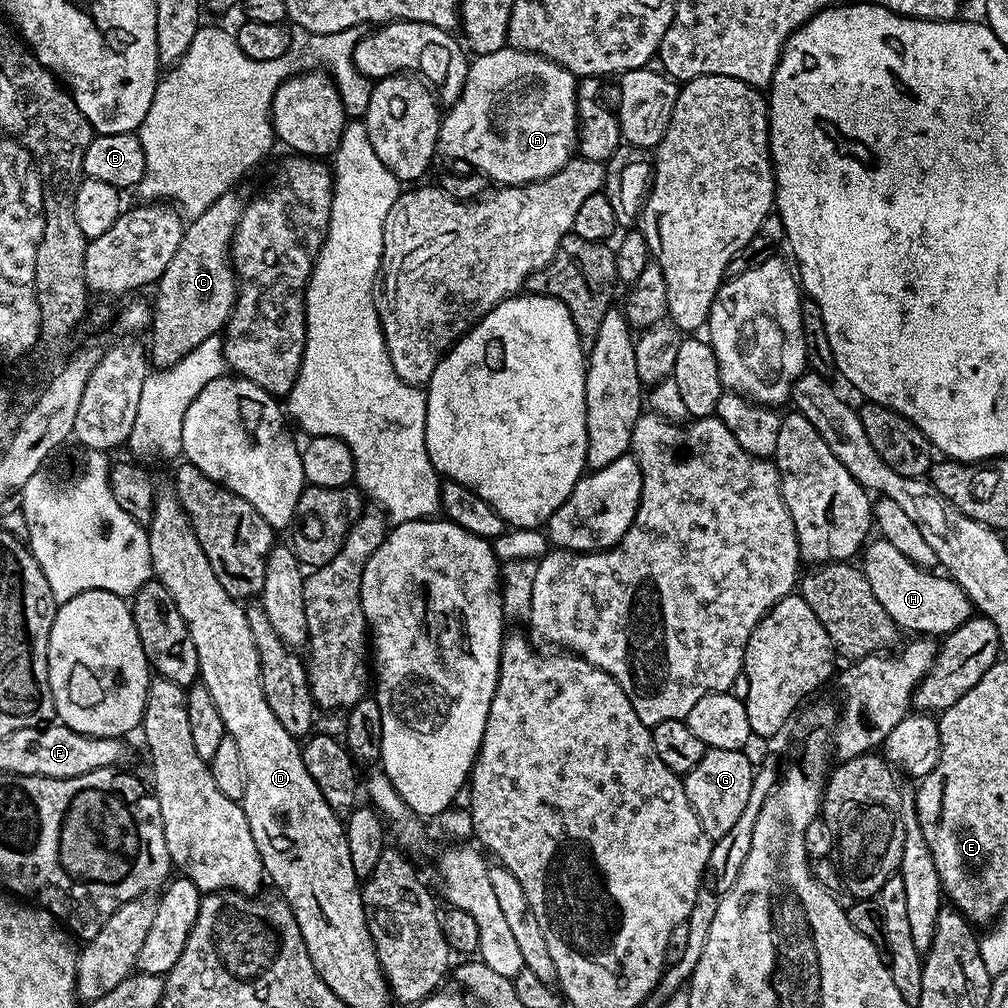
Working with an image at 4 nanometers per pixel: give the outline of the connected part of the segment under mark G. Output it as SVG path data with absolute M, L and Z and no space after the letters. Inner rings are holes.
M708 748L694 770L683 773L684 793L698 818L702 830L713 842L722 839L742 818L746 802L750 798L750 786L754 775L754 764L744 757L740 750Z

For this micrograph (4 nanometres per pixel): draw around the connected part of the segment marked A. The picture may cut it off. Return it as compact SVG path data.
M505 46L494 54L476 56L469 63L462 94L443 113L439 151L456 160L465 160L469 169L483 174L500 186L533 184L550 178L576 152L576 86L578 78L570 70L536 52Z

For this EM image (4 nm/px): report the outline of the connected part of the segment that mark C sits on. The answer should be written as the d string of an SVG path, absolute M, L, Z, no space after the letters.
M238 192L222 194L218 202L187 221L170 266L166 266L154 285L156 301L150 304L150 360L157 369L169 368L190 354L190 350L202 346L206 338L223 333L230 318L236 304L236 274L232 271L230 245L246 203Z

